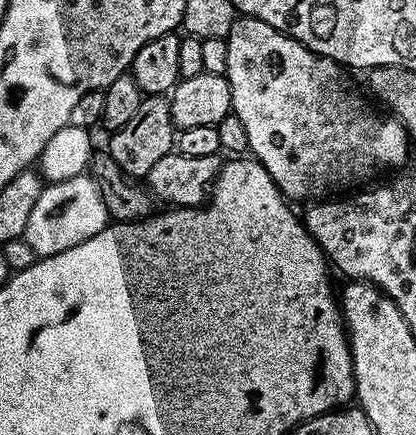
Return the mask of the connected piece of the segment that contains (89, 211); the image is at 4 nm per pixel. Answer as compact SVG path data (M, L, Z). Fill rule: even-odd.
M92 174L71 177L67 181L50 183L42 186L39 201L35 201L35 209L31 209L31 217L27 220L27 229L23 238L31 249L35 249L38 257L63 253L63 249L71 249L108 227L111 220L107 213L107 205L103 205L101 190Z

